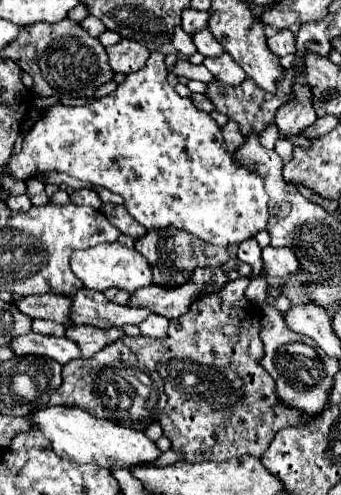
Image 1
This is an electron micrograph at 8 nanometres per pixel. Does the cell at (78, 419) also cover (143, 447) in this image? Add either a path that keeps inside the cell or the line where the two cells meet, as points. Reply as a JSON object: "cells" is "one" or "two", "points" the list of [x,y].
{"cells":"one","points":[[115,440],[137,450]]}

